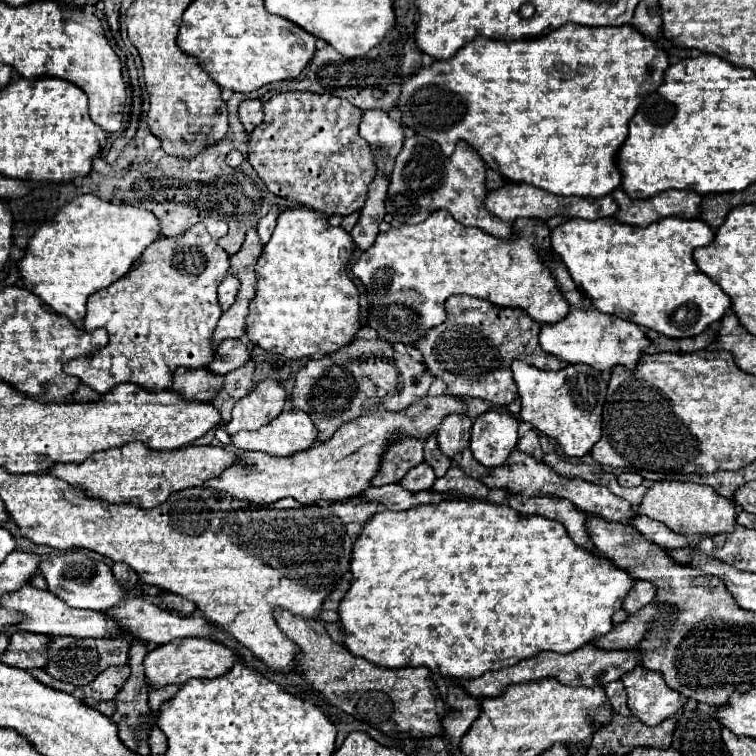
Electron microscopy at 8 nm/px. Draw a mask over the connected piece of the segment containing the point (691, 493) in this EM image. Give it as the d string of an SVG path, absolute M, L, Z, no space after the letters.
M656 481L642 497L638 505L638 515L646 515L662 521L674 533L680 535L716 535L728 533L736 527L736 503L718 495L710 485L698 483L672 483L672 481Z

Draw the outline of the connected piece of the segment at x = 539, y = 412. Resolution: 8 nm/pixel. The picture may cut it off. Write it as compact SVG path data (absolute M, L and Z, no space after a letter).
M514 361L512 373L522 399L522 421L556 439L568 457L582 457L590 453L592 445L602 435L602 405L608 389L602 373L584 363L568 365L560 371L544 371L524 361Z

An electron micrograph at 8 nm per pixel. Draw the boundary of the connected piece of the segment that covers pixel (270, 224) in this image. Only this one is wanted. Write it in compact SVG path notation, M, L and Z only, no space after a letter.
M274 205L274 207L268 211L268 215L266 215L266 217L262 217L262 219L258 221L258 225L256 225L258 235L260 235L260 239L262 239L262 243L264 243L264 245L266 245L266 241L270 239L270 235L272 235L272 231L274 231L274 227L276 227L276 219L278 219L278 215L280 215L280 207L278 207L278 205Z

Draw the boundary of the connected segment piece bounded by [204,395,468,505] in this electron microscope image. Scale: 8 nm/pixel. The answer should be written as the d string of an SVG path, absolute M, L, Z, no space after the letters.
M450 395L422 397L402 411L368 411L356 421L342 425L330 441L322 445L316 443L314 449L294 453L290 457L270 457L260 451L236 451L238 461L218 477L206 481L204 487L258 505L270 505L282 497L294 497L302 505L314 505L320 499L330 503L346 501L358 497L358 493L364 493L370 487L368 483L378 473L382 455L390 443L400 437L428 439L452 413L468 415L468 407L462 399Z

